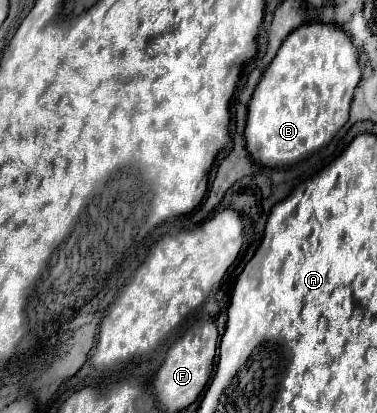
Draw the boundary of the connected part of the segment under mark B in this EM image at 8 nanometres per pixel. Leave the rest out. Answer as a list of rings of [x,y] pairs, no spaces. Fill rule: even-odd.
[[[304,24],[296,28],[280,46],[278,54],[262,74],[250,104],[248,104],[248,120],[246,120],[246,150],[252,160],[264,166],[286,166],[286,162],[296,164],[308,154],[326,146],[338,130],[348,122],[350,102],[354,96],[354,88],[360,82],[358,68],[358,50],[352,44],[350,36],[334,24]]]

